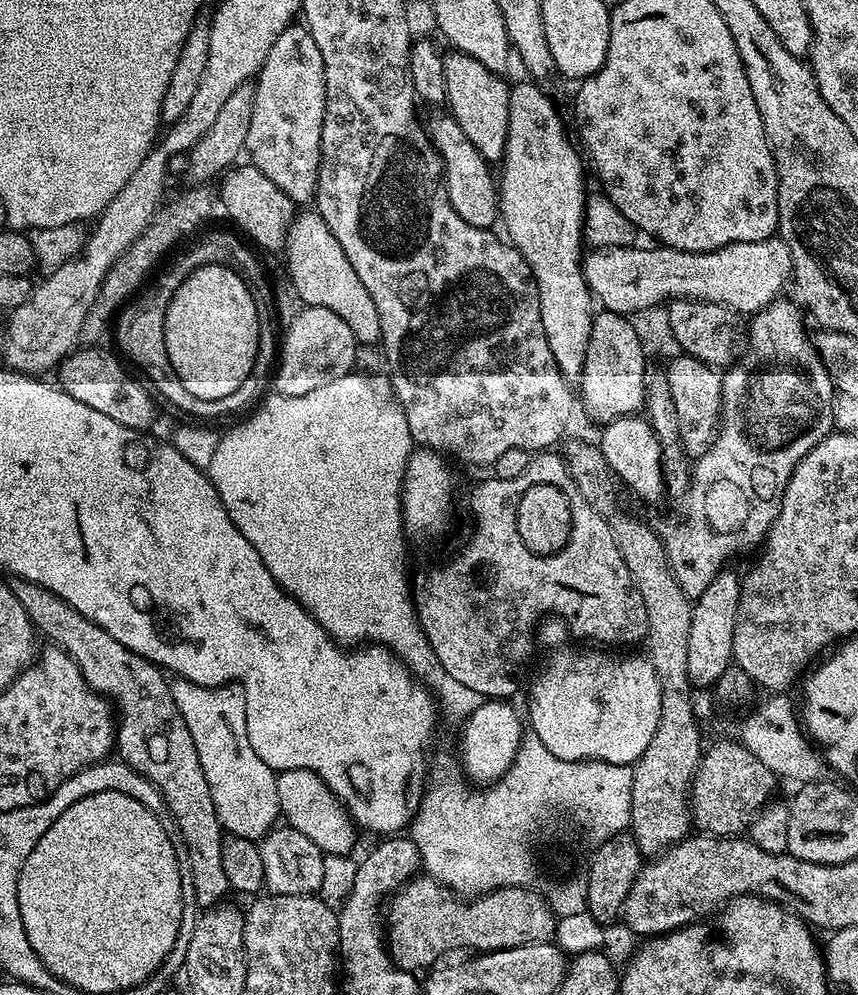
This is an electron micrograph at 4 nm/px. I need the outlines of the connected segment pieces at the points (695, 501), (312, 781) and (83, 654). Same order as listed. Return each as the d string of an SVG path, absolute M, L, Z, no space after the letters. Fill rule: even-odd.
M787 298L775 300L770 306L766 306L761 312L755 313L751 317L750 323L746 328L746 336L750 341L750 347L741 355L740 359L735 361L723 373L722 376L722 402L723 410L720 412L720 430L716 434L716 440L708 447L706 454L702 454L691 465L692 482L688 486L688 495L686 503L688 503L688 513L682 516L683 526L680 532L680 541L672 543L672 556L668 559L672 565L672 572L676 575L678 586L682 586L682 590L690 597L695 598L702 594L702 590L706 590L706 586L710 586L710 582L714 582L714 578L719 572L725 571L727 562L731 556L736 556L739 552L744 552L747 548L763 545L768 531L772 528L773 522L778 518L778 510L780 503L784 497L784 491L788 485L788 479L792 476L792 471L798 466L798 462L802 462L802 458L807 456L810 450L814 450L814 446L818 446L818 442L825 440L827 436L831 436L834 431L832 423L832 405L834 403L834 381L831 372L821 360L819 352L816 350L815 343L810 339L810 332L804 329L804 320L800 317L801 309L791 304Z
M295 768L277 773L276 781L281 815L289 827L305 834L325 855L330 853L349 855L353 851L358 826L348 809L320 775L305 768Z
M13 579L10 584L14 598L22 602L22 610L30 618L33 628L41 637L44 636L55 647L61 648L68 657L82 670L86 682L94 691L107 698L114 705L116 720L115 751L119 759L130 765L138 774L142 774L157 790L164 795L170 814L180 831L178 840L186 857L186 872L192 875L190 886L194 890L194 898L201 909L211 908L229 895L230 889L226 870L222 870L222 842L225 831L220 826L220 819L214 810L214 798L210 798L210 782L206 782L206 774L202 774L202 762L198 762L198 750L194 750L194 738L190 738L190 730L186 727L186 718L178 710L174 702L172 685L169 677L157 665L146 658L134 654L122 642L110 638L102 626L98 626L90 618L78 614L74 606L67 604L62 597L38 586L29 580Z

